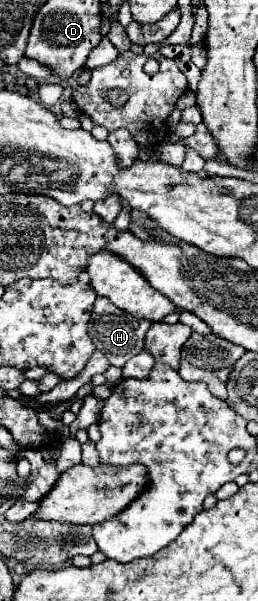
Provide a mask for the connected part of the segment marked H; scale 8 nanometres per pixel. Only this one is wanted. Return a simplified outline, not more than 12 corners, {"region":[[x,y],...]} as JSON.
{"region":[[97,296],[87,330],[111,364],[143,350],[151,320]]}

